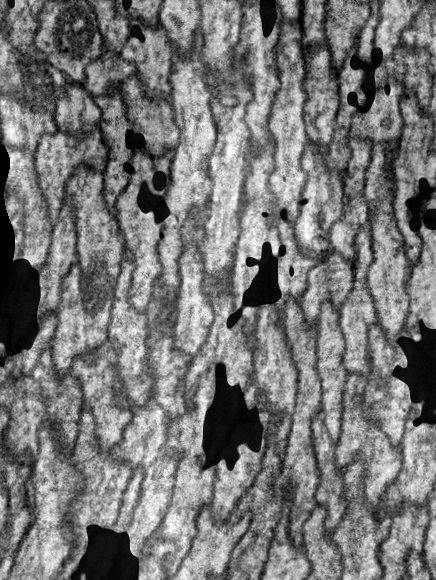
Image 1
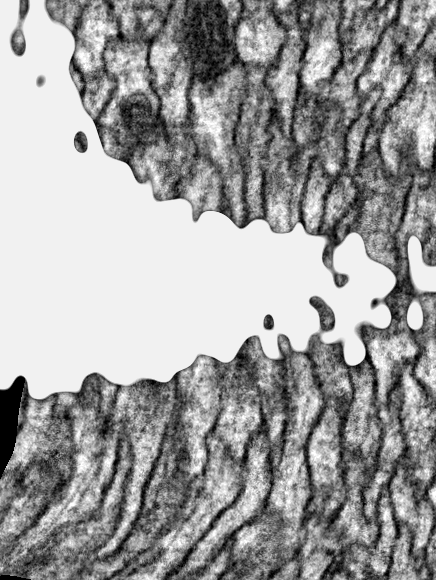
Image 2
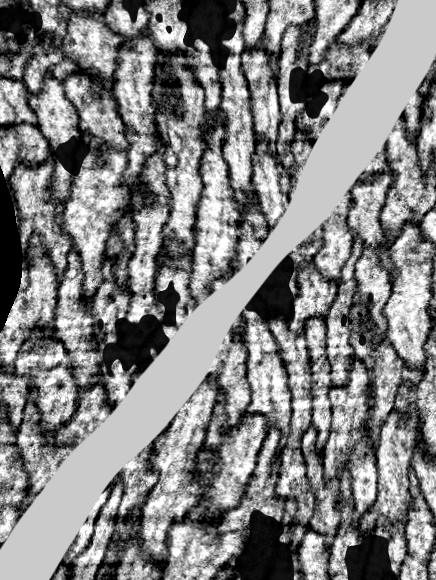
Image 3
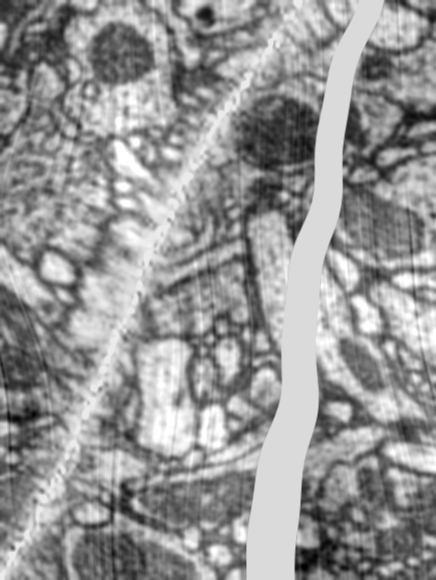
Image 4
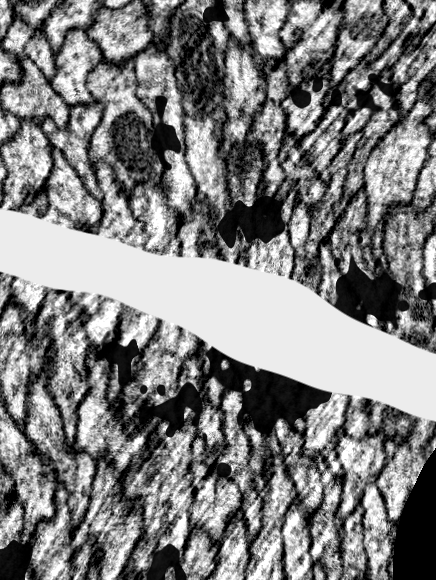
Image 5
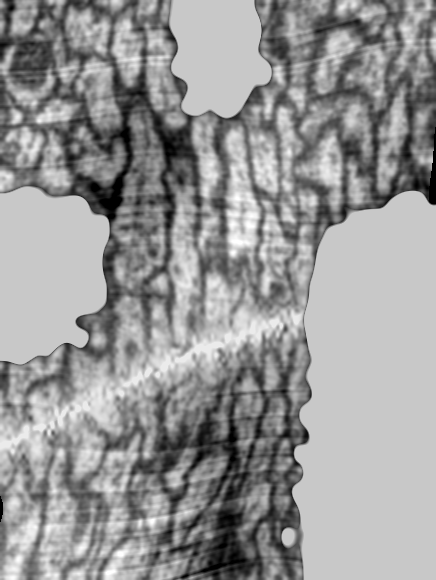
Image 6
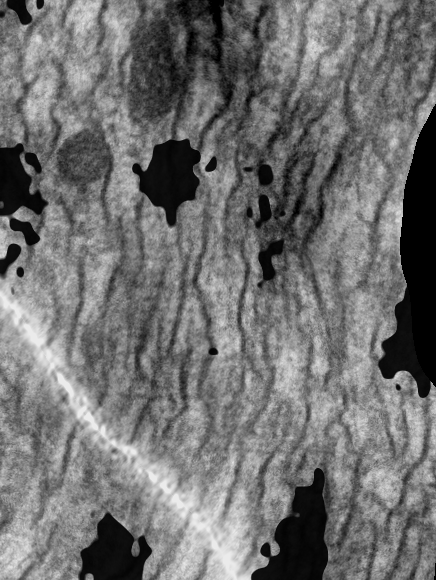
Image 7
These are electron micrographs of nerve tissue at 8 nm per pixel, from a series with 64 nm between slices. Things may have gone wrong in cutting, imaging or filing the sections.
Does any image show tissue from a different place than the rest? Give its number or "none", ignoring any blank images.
4

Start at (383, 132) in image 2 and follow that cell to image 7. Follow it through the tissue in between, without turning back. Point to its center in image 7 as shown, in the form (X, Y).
(344, 240)

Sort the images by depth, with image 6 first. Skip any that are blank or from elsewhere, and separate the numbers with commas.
6, 1, 3, 7, 5, 2

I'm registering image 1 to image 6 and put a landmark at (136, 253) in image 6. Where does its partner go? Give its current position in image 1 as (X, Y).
(176, 233)

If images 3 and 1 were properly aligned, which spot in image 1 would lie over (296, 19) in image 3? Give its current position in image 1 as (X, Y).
(361, 10)

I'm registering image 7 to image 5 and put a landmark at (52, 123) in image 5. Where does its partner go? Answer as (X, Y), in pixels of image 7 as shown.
(9, 138)

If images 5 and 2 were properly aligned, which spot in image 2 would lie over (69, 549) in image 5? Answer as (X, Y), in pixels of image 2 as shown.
(95, 449)

